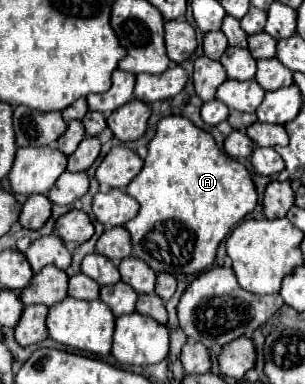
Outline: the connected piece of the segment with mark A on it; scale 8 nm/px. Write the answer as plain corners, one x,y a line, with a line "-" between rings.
180,115
162,117
156,129
156,137
148,145
148,155
138,177
126,187
126,193
140,203
140,213
126,223
132,235
132,255
146,261
156,273
200,273
212,265
220,241
254,211
258,203
256,185
248,169
218,149
214,137
196,127
190,119

